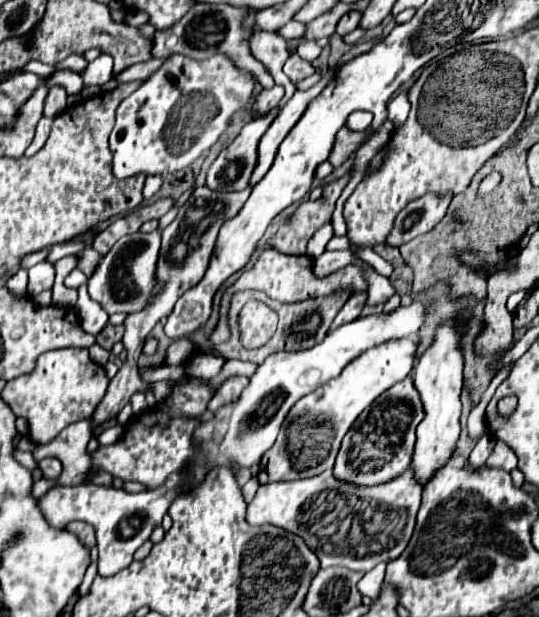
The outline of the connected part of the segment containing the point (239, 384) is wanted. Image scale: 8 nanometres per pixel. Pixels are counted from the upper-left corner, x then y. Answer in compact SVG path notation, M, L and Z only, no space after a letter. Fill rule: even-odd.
M235 375L235 377L225 379L225 381L219 385L219 389L217 389L215 397L211 399L209 409L211 409L211 411L215 411L215 409L219 409L221 405L237 403L237 401L239 401L241 391L243 391L247 385L249 385L249 379L247 379L247 377L239 377L239 375Z

